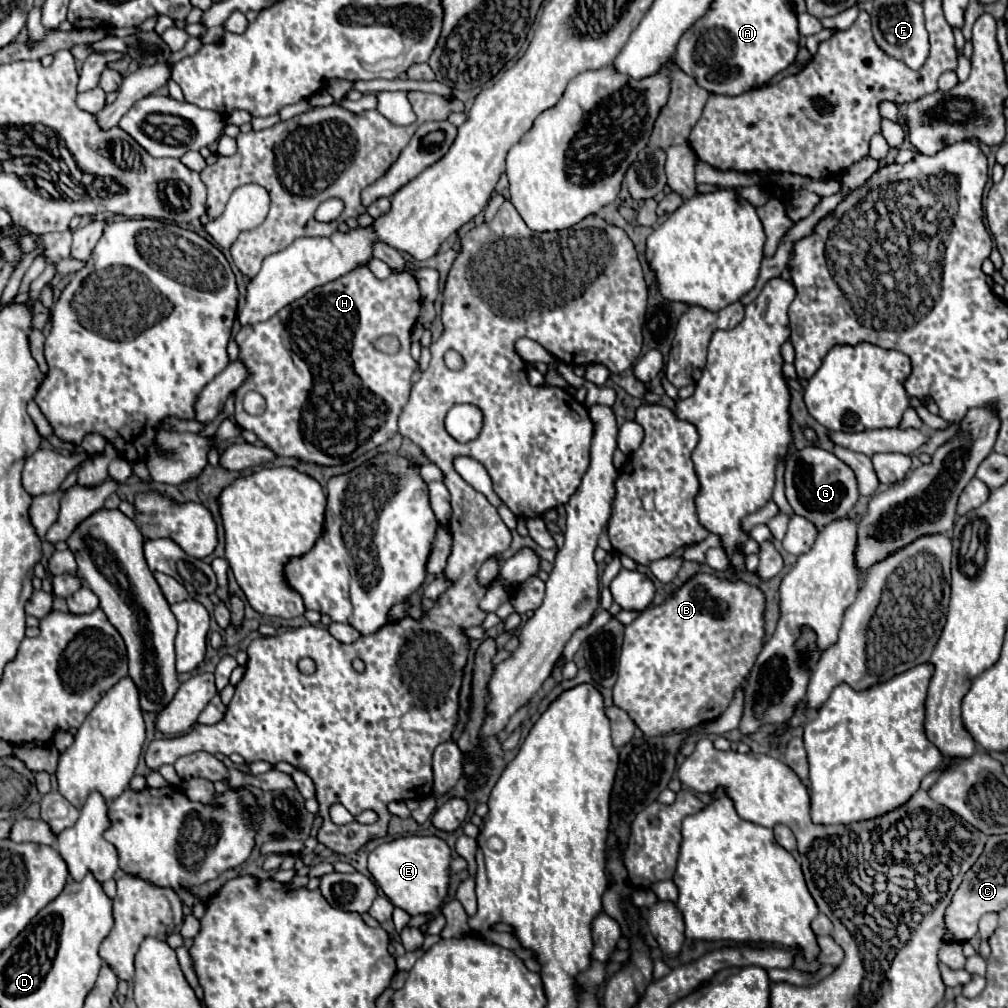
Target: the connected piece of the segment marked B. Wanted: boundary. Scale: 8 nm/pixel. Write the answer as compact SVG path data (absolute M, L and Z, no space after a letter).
M695 574L659 606L645 608L625 626L619 678L613 686L613 704L625 710L645 736L677 734L699 722L717 720L733 702L757 654L765 644L765 594L745 580Z

